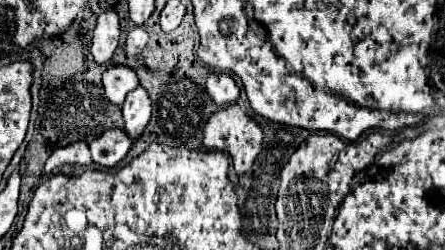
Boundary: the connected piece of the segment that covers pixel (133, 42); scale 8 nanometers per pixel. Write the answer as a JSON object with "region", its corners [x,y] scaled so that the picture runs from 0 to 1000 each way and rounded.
{"region":[[[301,108],[297,124],[288,124],[288,156],[283,156],[283,212],[288,220],[310,220],[333,172],[333,132],[324,108]]]}

